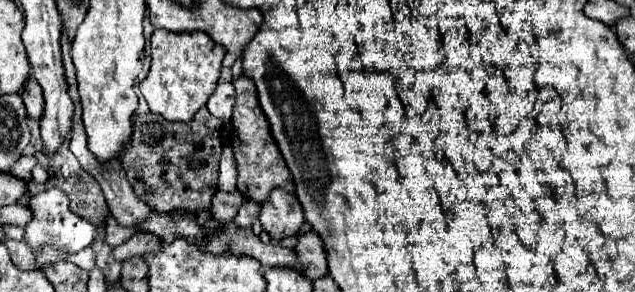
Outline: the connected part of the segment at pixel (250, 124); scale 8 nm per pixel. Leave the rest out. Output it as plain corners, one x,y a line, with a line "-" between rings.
241,76
239,80
233,82
237,90
237,104
233,108
233,132
231,132
231,146
235,152
235,162
237,162
237,190
259,204
269,200
269,194
273,188
283,188
289,194
295,194
295,182
293,176
285,164
285,158
281,156
281,150
271,134
271,126
259,106
257,100
257,90
251,78

